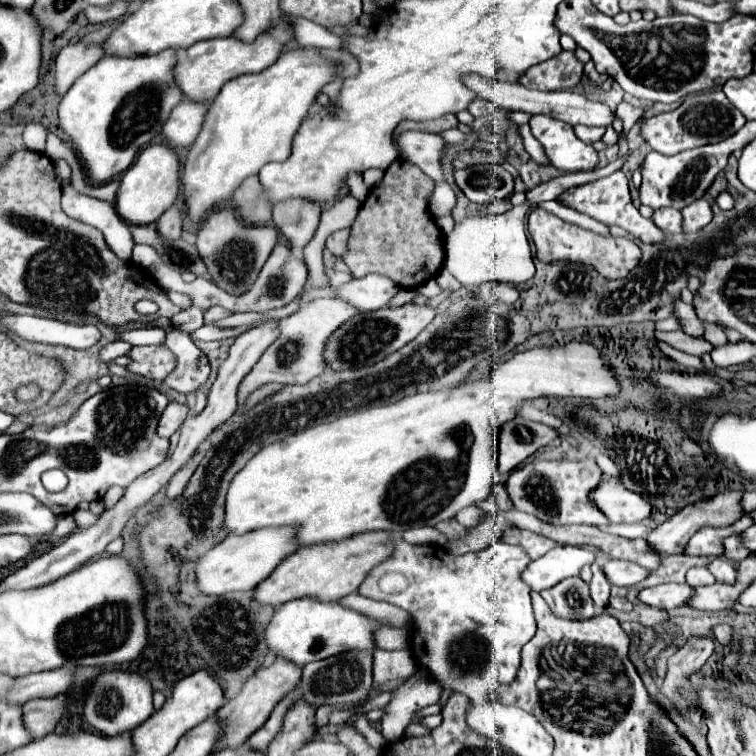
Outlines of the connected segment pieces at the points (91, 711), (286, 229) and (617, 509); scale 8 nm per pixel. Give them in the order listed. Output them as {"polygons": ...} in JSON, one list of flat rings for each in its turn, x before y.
{"polygons":[[[104,672,98,676,98,680,90,686,88,698,84,704,84,718,88,724,92,724,98,732,106,736,116,736,126,730,134,730,140,726,150,714,152,708,152,686,148,680,144,680,140,674,128,674,128,672]],[[288,198,276,204,272,212,274,226,286,236,292,248,304,248,320,222,322,206,304,198]],[[602,482,596,492,592,492,592,502,608,516,612,524,636,524,650,518,652,512,652,504,640,494,610,482]]]}

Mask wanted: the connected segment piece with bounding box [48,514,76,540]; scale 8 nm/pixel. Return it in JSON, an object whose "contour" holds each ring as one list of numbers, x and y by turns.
{"contour":[[62,514,62,516,58,518,56,532,52,532,52,536,48,536,48,540,60,540,60,538,68,536,74,528,76,528,76,522,74,522,72,514]]}

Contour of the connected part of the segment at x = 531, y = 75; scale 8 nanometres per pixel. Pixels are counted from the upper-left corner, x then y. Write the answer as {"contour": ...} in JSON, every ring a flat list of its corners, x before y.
{"contour":[[562,50,550,60,530,66,522,76,518,76,518,82,536,90,572,90,580,84,582,74,584,64,576,58,576,54]]}

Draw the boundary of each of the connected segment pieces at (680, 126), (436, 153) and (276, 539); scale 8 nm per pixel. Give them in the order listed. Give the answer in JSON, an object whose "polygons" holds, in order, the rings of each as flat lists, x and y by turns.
{"polygons":[[[712,90,712,92,700,92,700,94,686,96,686,100,672,112,644,118,640,124,640,136,652,146,652,150,656,150,664,156,674,156,682,150,726,140,728,136,736,134,744,126,744,122,746,122,746,118,742,116,740,110,736,110,728,102,724,92]],[[408,130,398,136,398,146,414,166,418,166,432,180,442,180,442,150,444,140,438,134]],[[260,528,246,532,242,536,228,534,224,542,214,546,210,552,206,552,198,564,196,564,196,576,198,576,198,588,200,592,208,596,220,596,234,590,248,590,256,588,260,580,266,580,272,570,284,560,284,556,290,556,300,546,296,542,296,528]]]}

